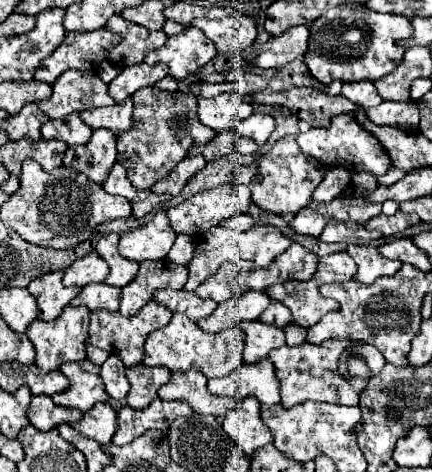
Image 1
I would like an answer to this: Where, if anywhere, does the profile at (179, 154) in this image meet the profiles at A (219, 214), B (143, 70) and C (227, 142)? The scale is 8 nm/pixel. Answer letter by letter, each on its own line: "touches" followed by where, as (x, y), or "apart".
A: apart
B: touches (143, 88)
C: touches (200, 145)

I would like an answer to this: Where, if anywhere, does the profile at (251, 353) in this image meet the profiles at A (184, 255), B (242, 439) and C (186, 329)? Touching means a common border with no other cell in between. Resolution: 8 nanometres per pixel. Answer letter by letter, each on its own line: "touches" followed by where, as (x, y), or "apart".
A: apart
B: apart
C: touches (245, 343)

